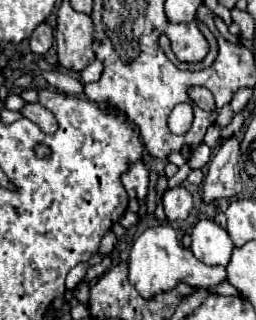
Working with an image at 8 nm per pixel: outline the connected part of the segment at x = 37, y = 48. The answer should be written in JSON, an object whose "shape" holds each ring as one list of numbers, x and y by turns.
{"shape":[[41,22,29,38,31,50,37,54,45,54,53,44,53,28,47,22]]}

